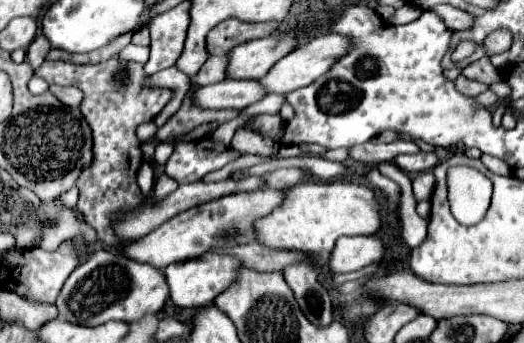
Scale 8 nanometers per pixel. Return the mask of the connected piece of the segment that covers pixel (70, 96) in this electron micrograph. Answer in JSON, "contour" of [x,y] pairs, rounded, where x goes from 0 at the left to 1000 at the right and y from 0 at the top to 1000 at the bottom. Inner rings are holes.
{"contour":[[[97,248],[94,265],[97,265],[113,294],[120,294],[120,306],[132,306],[132,312],[151,312],[151,300],[155,300],[155,289],[158,289],[158,271],[155,271],[147,254]]]}

